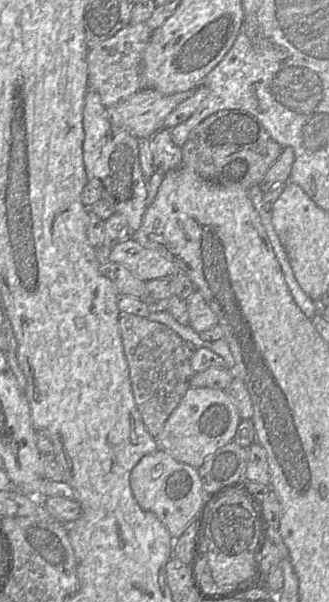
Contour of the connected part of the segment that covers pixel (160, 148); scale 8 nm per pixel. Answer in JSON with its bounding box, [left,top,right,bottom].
[150,128,182,175]

